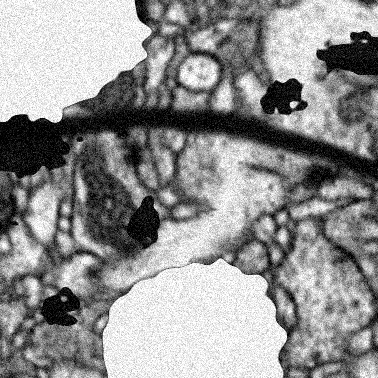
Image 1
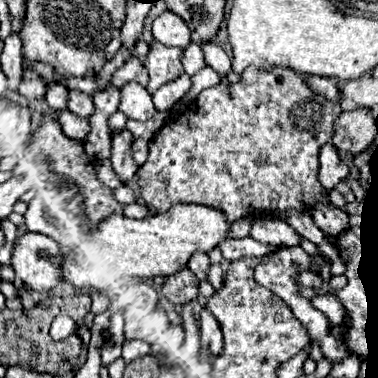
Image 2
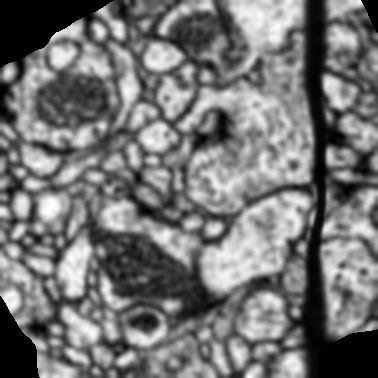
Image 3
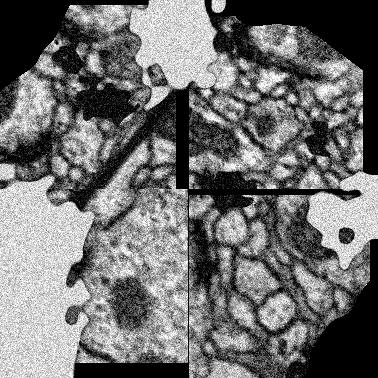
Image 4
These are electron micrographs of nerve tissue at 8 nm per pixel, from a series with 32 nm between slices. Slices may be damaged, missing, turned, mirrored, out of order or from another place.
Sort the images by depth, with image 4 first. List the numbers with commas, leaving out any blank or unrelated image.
4, 1, 2, 3

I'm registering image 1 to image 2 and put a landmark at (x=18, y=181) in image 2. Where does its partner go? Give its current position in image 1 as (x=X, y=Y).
(x=55, y=179)

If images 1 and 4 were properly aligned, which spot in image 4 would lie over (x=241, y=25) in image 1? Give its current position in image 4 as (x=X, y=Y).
(x=280, y=369)

